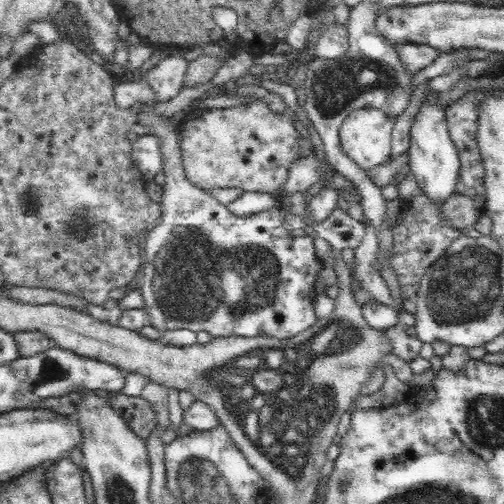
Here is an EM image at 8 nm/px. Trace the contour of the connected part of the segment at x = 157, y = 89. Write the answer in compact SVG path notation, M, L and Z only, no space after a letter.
M170 55L151 68L142 80L153 88L155 102L167 102L184 87L187 61L181 56Z

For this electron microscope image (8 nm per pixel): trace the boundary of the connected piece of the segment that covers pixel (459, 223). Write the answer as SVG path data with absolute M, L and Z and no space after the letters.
M456 193L441 204L440 215L450 227L460 230L476 230L478 218L485 212L487 199L482 195L470 196Z

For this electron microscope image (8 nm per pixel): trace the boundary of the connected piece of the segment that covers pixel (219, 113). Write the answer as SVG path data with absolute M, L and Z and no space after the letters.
M258 98L240 106L194 113L178 126L178 131L186 177L207 192L218 187L278 194L288 182L292 162L300 158L301 135L294 126L294 112L272 112Z

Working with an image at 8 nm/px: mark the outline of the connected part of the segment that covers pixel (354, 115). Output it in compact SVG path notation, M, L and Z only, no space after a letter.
M364 108L352 111L340 126L339 139L341 149L350 161L354 161L362 170L372 170L389 160L391 154L391 134L396 118L388 116L384 111Z

